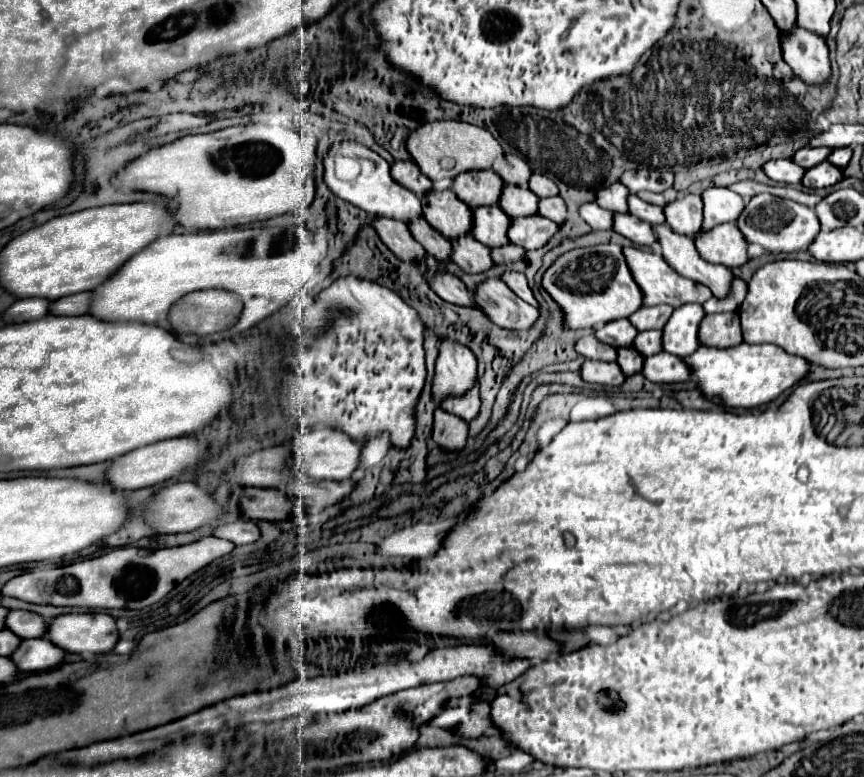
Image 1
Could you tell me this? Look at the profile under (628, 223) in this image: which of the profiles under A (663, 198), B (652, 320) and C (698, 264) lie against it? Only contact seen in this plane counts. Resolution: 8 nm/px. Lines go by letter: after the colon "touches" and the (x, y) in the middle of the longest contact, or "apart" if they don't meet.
A: apart
B: apart
C: touches (654, 234)

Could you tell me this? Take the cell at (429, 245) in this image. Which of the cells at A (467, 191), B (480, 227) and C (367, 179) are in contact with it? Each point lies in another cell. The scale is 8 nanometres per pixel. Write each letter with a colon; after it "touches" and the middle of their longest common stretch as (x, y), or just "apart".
A: apart
B: apart
C: touches (413, 218)

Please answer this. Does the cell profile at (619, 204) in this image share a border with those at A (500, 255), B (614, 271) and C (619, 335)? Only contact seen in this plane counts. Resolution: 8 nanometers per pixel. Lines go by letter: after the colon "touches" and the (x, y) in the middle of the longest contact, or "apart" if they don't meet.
A: apart
B: apart
C: apart

